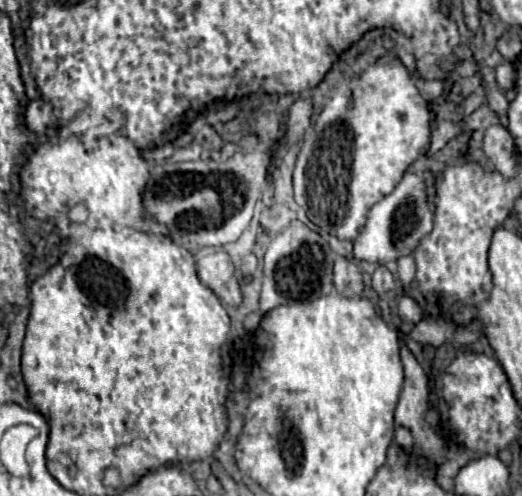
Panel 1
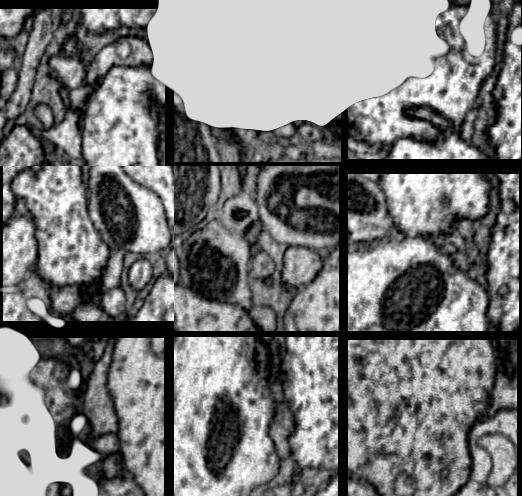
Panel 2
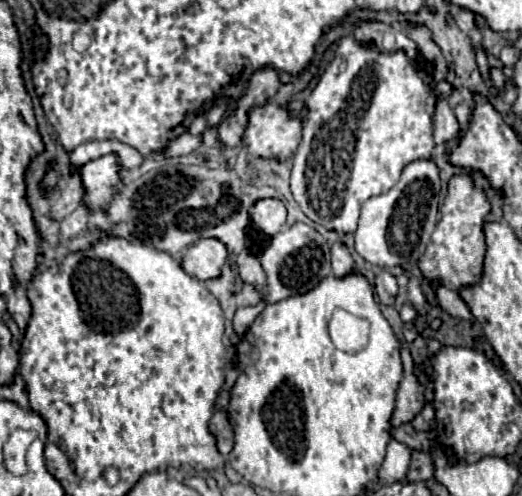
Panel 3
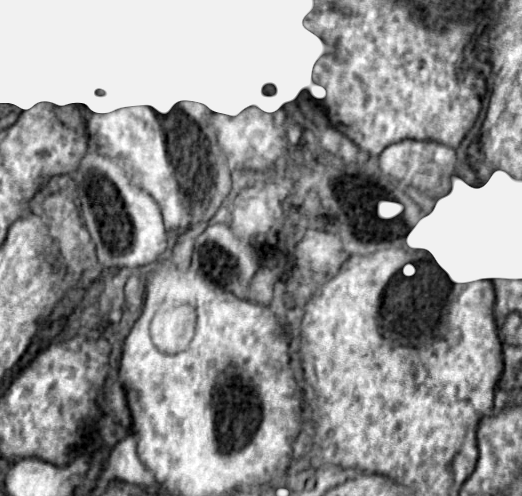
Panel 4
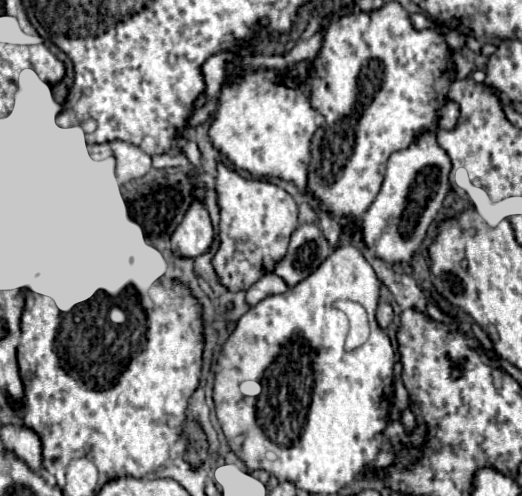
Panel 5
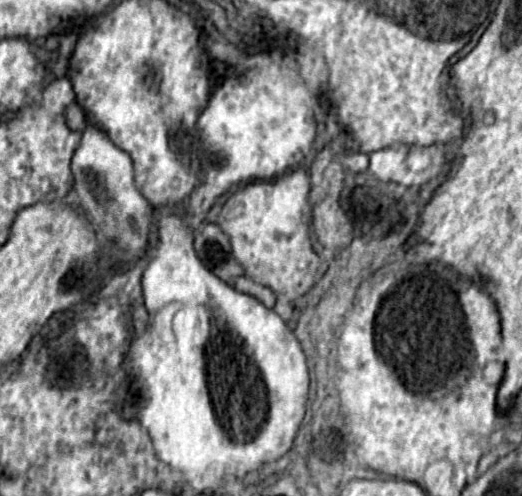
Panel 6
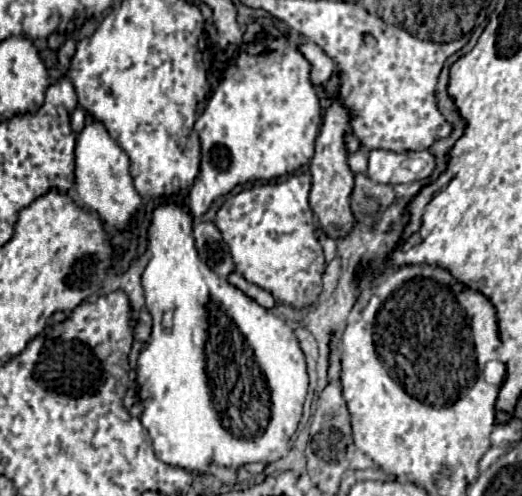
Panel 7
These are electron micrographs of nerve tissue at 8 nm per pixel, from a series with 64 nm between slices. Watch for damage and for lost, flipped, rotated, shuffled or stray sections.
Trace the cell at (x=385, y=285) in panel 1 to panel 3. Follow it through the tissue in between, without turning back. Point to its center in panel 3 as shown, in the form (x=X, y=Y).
(x=386, y=286)

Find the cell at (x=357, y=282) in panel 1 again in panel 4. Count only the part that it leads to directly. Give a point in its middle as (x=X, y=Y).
(x=182, y=251)

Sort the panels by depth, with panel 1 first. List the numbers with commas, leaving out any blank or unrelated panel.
1, 2, 3, 4, 5, 6, 7

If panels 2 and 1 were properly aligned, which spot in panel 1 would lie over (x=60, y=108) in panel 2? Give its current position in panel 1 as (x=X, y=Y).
(x=452, y=99)

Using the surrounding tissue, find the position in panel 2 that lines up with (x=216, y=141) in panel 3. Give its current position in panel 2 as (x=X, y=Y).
(x=298, y=137)

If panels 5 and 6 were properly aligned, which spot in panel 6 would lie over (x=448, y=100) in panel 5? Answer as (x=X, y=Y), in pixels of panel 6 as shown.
(x=73, y=100)

